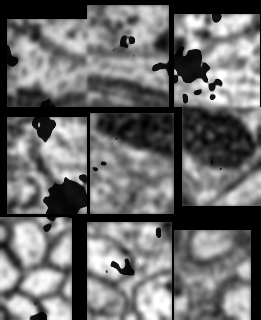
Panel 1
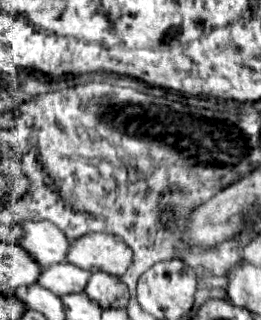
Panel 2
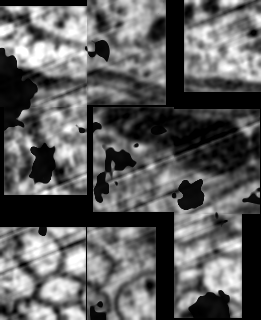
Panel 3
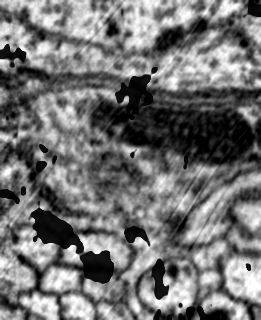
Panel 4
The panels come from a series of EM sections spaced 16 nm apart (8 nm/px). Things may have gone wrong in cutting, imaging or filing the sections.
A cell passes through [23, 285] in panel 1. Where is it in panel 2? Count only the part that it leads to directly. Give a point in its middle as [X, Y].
[65, 279]

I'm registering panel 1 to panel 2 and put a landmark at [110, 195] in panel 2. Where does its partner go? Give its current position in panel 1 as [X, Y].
[109, 198]

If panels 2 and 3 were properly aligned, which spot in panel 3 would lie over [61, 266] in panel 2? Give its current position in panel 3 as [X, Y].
[58, 278]

